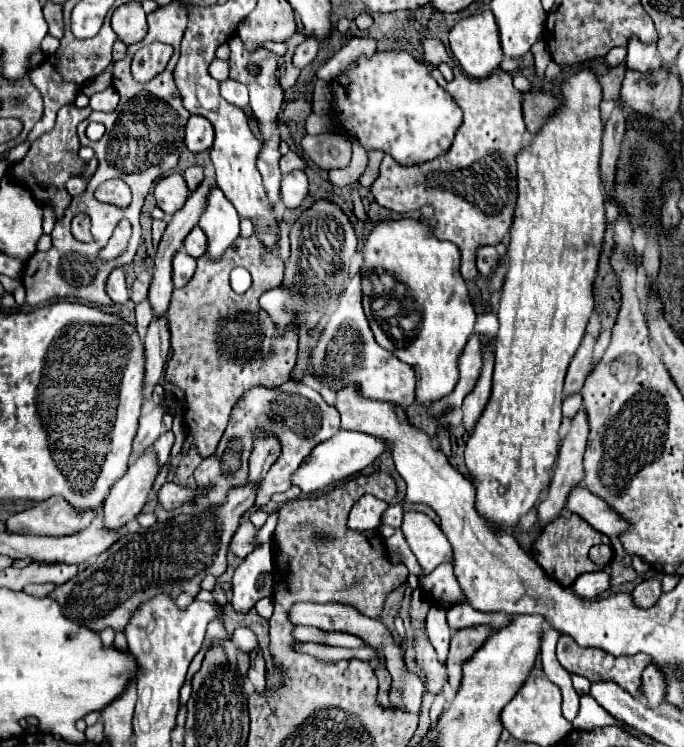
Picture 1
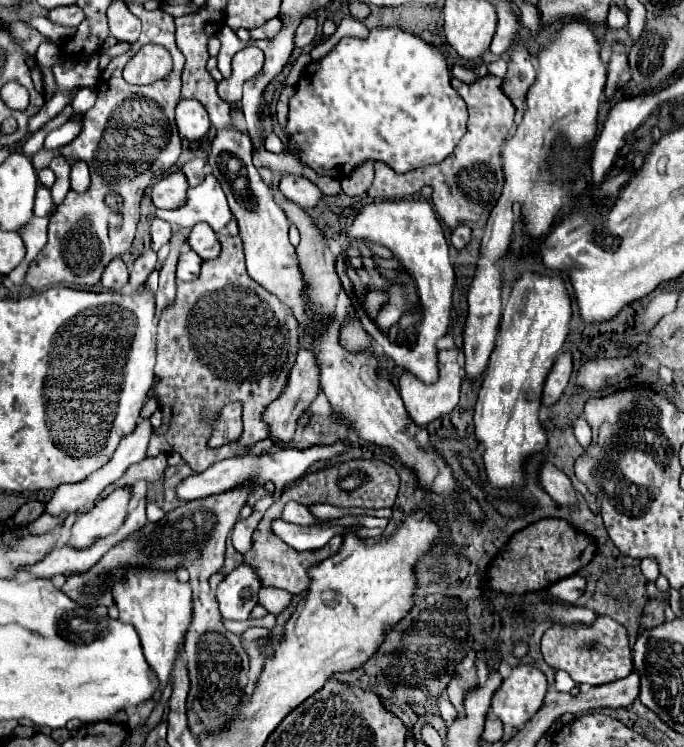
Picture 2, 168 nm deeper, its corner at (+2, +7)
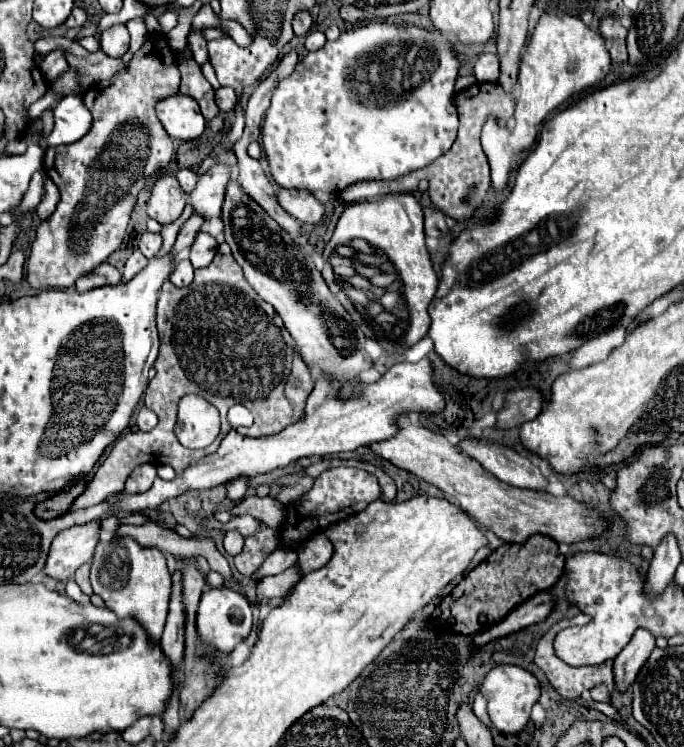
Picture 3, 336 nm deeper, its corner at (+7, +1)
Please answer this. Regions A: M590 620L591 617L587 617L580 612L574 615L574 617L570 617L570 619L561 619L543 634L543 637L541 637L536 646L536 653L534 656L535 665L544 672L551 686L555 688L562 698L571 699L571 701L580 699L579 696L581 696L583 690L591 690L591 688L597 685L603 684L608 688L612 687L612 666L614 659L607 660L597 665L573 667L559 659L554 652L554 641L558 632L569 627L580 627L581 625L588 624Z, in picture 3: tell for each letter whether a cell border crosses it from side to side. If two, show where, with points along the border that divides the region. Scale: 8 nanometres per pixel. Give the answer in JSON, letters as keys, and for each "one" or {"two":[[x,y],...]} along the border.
{"A":"one"}

